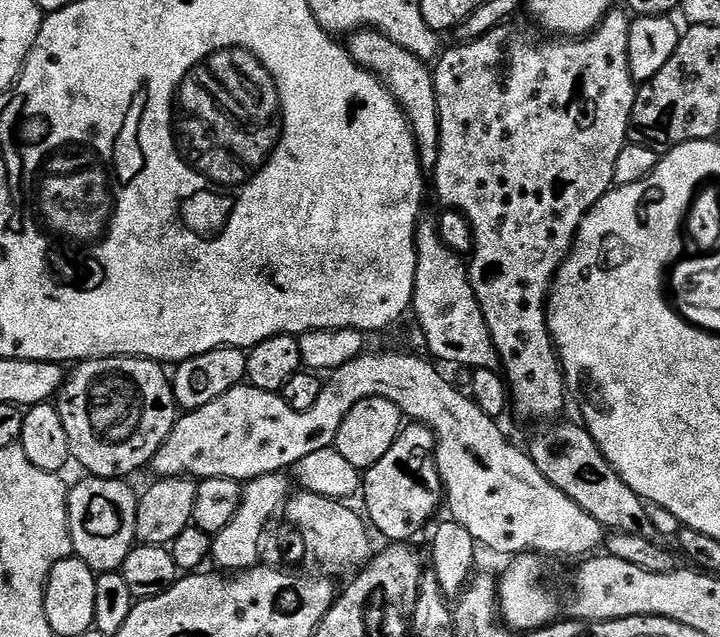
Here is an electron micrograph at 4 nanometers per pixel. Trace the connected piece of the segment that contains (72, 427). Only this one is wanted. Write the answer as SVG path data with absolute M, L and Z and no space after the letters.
M104 356L101 360L82 360L75 365L76 373L69 375L64 381L63 388L55 397L54 403L58 414L62 418L62 426L66 426L66 438L68 439L68 450L73 461L76 460L85 468L85 473L93 477L114 480L117 478L128 478L131 472L136 472L140 467L151 465L156 451L166 442L166 438L172 432L172 427L178 419L176 399L172 393L172 382L169 373L163 372L161 365L155 360L146 360L143 356Z

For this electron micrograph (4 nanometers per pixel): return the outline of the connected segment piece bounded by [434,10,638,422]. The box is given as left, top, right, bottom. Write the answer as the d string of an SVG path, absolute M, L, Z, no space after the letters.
M613 10L605 16L604 20L598 25L593 32L589 32L586 36L579 38L544 38L548 40L539 40L534 33L528 28L519 28L516 22L505 22L499 28L490 30L485 36L480 36L477 40L457 43L457 48L441 51L438 59L434 64L434 79L436 81L436 105L440 111L440 153L436 159L436 167L434 175L436 175L436 196L444 203L445 209L453 212L460 212L470 222L472 227L472 243L474 245L470 253L470 263L468 264L468 277L472 283L474 294L478 298L478 306L482 306L482 314L488 323L488 329L492 335L492 341L496 347L496 353L500 356L500 364L502 365L503 375L506 377L508 391L510 393L511 403L514 405L514 412L520 416L525 416L528 420L540 420L536 422L548 422L553 419L555 412L560 412L564 408L564 392L566 393L566 377L564 375L564 366L560 363L560 353L555 342L552 340L552 332L548 329L548 297L552 291L552 285L555 281L557 272L568 259L568 253L572 251L572 245L576 243L576 231L580 229L580 223L584 220L584 215L596 205L600 199L613 187L614 184L614 162L618 162L618 154L622 154L625 144L629 143L628 126L632 123L632 107L636 101L636 93L638 91L637 81L633 80L630 74L630 62L628 55L630 54L630 26L632 20L627 11L619 12Z

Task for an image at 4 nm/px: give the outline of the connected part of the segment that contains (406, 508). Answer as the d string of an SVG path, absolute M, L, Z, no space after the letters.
M412 422L401 431L394 446L390 446L390 450L382 454L379 462L363 473L363 511L367 523L375 531L377 528L385 536L385 541L411 541L411 536L418 535L427 526L428 519L442 508L445 490L440 481L440 471L436 468L435 450L436 438L432 429Z

